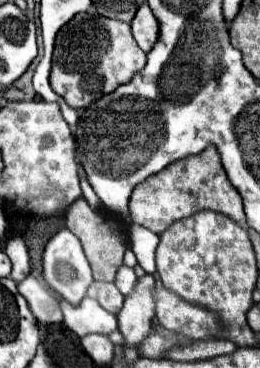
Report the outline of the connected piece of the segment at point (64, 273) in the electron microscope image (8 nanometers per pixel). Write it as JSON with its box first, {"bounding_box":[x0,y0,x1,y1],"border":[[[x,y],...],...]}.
{"bounding_box":[42,228,102,304],"border":[[[68,228],[58,230],[46,242],[46,248],[44,248],[44,254],[42,254],[42,266],[44,266],[44,280],[70,304],[80,304],[80,300],[88,296],[88,286],[91,286],[95,281],[102,282],[102,280],[94,280],[94,272],[92,272],[92,266],[86,260],[82,244]]]}

